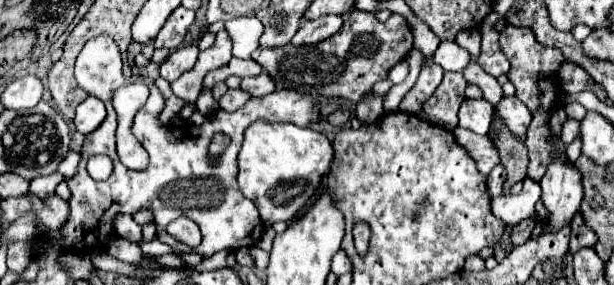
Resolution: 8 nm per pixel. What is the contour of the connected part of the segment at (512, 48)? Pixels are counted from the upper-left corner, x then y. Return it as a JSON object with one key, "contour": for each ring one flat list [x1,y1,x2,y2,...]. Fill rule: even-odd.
{"contour":[[506,26,506,30,500,34,500,48,506,54,508,62,510,62,510,70,508,70,508,80,516,86,516,96,528,106,528,110,532,112,532,122,528,126,528,134,526,134,526,146,528,146,528,156,530,156,530,164,528,164,528,174,530,178,534,178,536,182,542,180,542,176,546,174,548,166,552,164,552,154,562,156,562,160,566,158,566,146,562,140,554,138,550,140,550,114,554,108,554,100,562,100,562,90,556,78,556,72,568,62,564,54,558,48,550,48,550,46,542,46,532,30,528,28,516,28,516,26]]}

